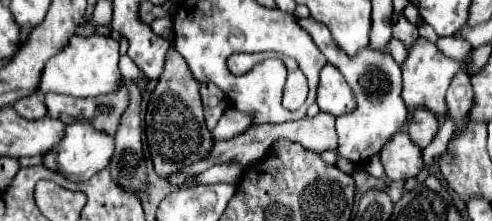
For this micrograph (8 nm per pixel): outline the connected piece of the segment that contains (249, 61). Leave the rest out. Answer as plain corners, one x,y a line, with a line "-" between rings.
236,53
230,55
226,65
230,71
248,71
252,69
258,61
264,61
268,57
268,53
256,53
256,55
246,55
246,53

